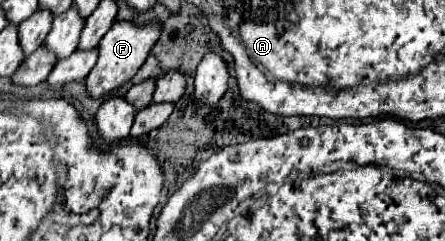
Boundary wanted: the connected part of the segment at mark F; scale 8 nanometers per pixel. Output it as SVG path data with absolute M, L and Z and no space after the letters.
M128 21L114 23L110 27L110 31L102 37L102 41L98 45L98 63L94 65L94 69L86 77L88 97L90 99L102 99L110 91L128 83L136 75L136 71L140 69L144 59L148 57L148 53L154 47L158 35L160 35L160 23L150 23L146 27L138 27L138 25L128 23Z

